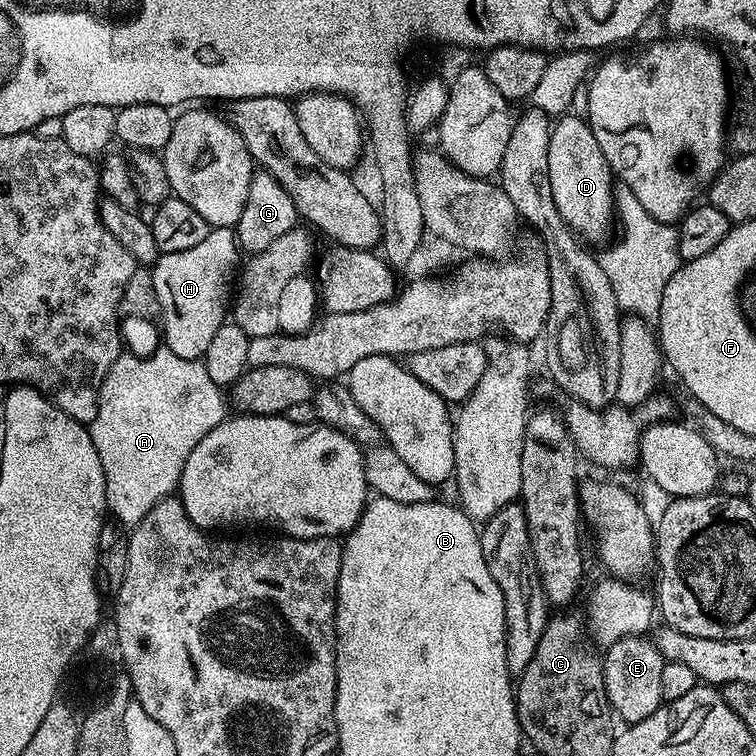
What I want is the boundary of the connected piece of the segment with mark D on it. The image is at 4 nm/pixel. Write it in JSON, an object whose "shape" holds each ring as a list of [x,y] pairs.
{"shape":[[[568,112],[552,124],[549,153],[550,190],[559,214],[583,241],[602,239],[614,222],[614,177],[593,130],[580,115]]]}

